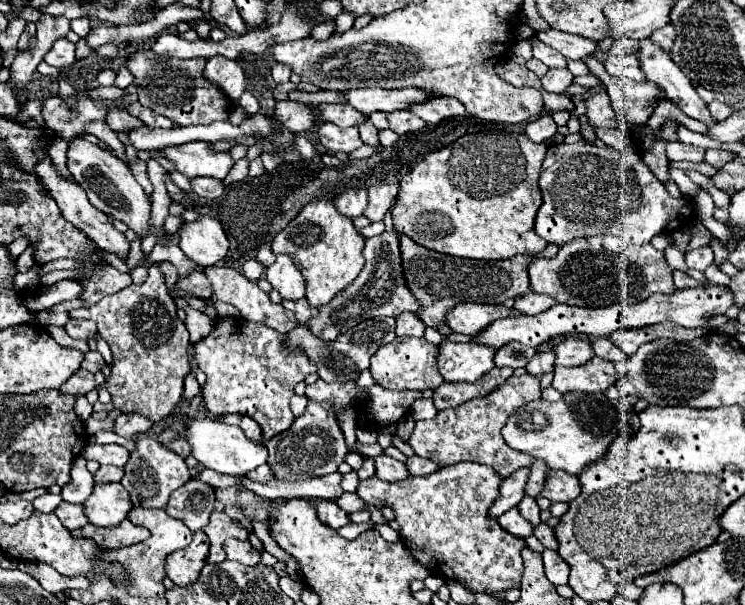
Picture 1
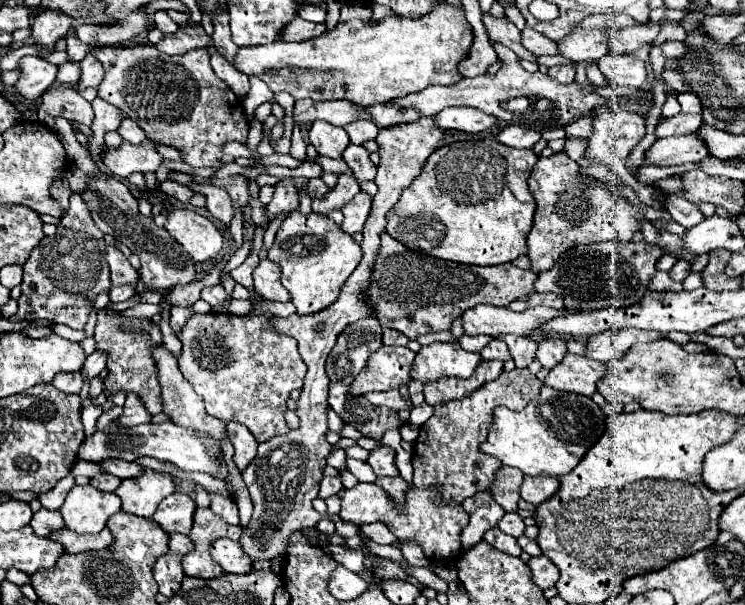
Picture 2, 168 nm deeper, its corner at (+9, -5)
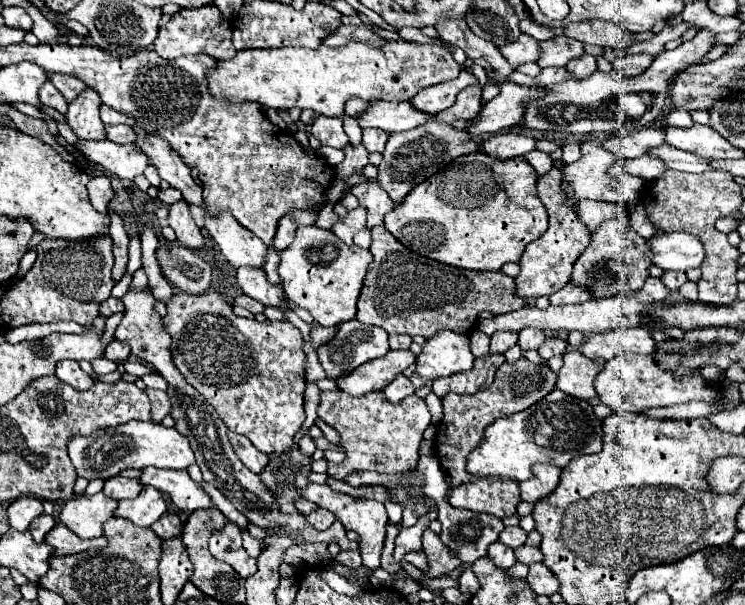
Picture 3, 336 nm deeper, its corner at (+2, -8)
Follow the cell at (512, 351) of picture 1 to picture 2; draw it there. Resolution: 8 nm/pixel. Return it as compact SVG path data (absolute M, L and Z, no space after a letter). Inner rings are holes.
M492 339L482 351L482 361L494 361L494 359L500 359L500 361L508 361L512 359L512 355L508 353L508 347L504 345L504 341L498 341L498 339Z

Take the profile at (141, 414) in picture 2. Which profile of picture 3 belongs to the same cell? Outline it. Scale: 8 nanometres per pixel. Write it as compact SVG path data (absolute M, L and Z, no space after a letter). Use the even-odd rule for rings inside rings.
M145 388L149 400L151 400L151 416L153 416L153 422L161 422L169 412L171 412L171 402L169 402L169 394L167 392L161 392L161 390L151 390L151 388Z

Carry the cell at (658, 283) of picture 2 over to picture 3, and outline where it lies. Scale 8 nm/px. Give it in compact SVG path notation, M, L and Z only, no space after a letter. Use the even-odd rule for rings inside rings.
M649 276L647 282L645 282L645 286L641 290L637 290L637 292L631 292L629 296L637 298L641 302L653 304L653 302L663 302L669 294L671 294L671 290L667 286L663 286L663 282L659 278L651 278Z

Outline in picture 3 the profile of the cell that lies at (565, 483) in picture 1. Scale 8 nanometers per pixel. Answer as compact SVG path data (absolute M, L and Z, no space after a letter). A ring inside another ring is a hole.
M535 464L533 476L525 482L519 482L521 500L537 502L537 500L549 496L555 490L555 486L559 484L559 474L561 474L561 468L555 468L549 464Z

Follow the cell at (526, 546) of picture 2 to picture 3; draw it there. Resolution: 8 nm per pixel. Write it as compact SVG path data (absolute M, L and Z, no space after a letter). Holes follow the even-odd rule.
M519 546L519 548L515 548L515 558L517 558L517 562L529 566L529 564L541 562L543 560L543 554L535 546Z

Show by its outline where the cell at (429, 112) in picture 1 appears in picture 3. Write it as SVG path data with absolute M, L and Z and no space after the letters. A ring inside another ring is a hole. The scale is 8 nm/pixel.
M513 82L501 84L501 94L495 96L487 106L481 108L481 114L467 128L469 134L497 134L505 128L519 124L525 116L525 102L541 100L547 92L533 86L519 86Z

